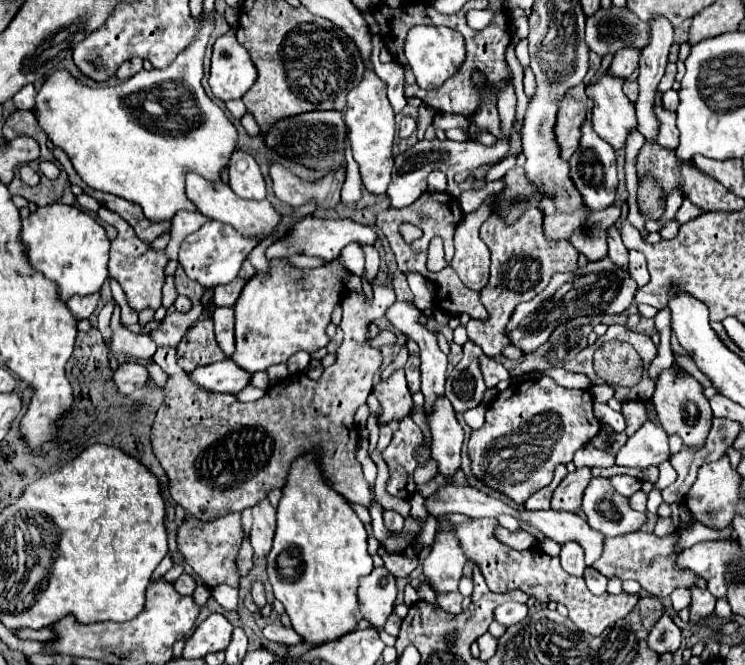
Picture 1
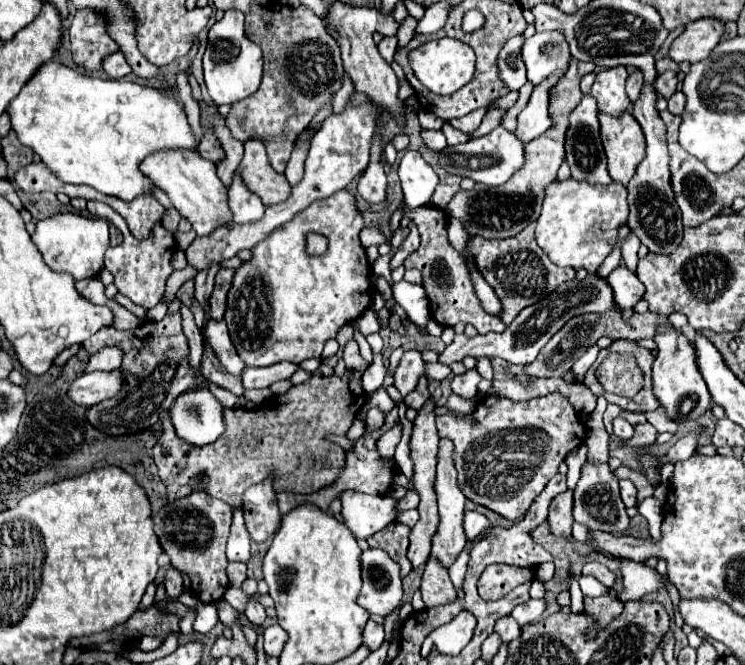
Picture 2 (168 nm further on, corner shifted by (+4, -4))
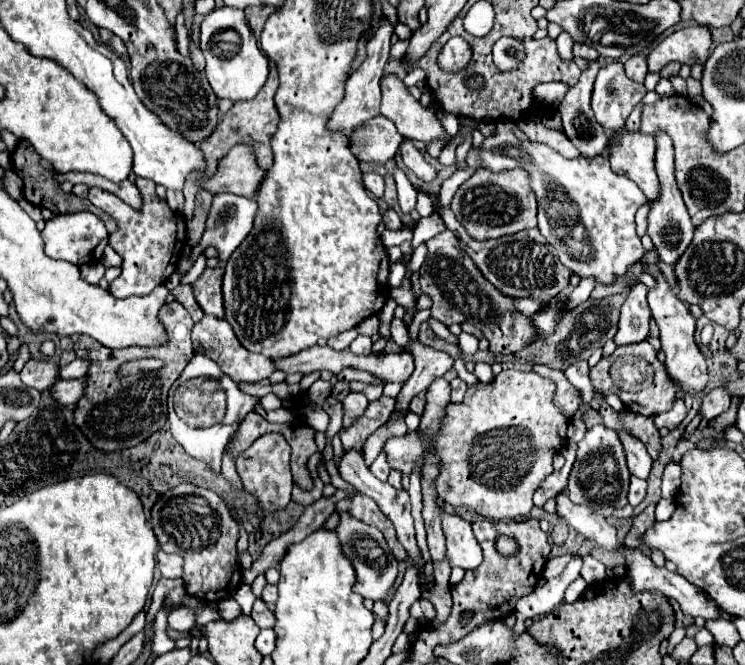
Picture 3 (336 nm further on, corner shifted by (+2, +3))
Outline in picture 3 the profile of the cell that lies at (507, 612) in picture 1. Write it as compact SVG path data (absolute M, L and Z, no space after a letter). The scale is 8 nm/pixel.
M575 558L567 564L567 568L563 570L561 576L551 578L545 586L535 588L531 594L523 596L523 600L519 600L519 604L515 606L515 616L517 620L521 618L523 622L527 618L537 618L537 616L545 616L549 614L553 608L557 608L563 602L563 594L565 588L579 578L579 570L581 570L581 558Z

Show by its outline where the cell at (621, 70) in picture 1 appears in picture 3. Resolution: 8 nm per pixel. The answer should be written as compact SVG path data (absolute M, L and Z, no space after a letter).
M619 60L603 66L595 78L591 108L603 128L617 130L625 126L631 110L647 94L643 84L637 84L625 76Z

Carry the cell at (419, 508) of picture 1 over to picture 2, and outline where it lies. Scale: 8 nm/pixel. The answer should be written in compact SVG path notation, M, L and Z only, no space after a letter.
M397 521L389 523L385 529L375 533L367 539L369 547L381 547L389 553L389 557L401 567L401 577L407 577L411 573L411 563L407 559L407 547L409 547L409 527L401 525Z

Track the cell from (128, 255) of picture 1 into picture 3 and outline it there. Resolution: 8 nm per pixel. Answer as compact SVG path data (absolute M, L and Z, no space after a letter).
M137 178L137 186L143 196L143 208L137 212L131 206L127 206L121 198L113 196L111 192L105 192L101 188L89 190L89 202L107 212L113 220L117 220L119 228L115 234L109 236L109 246L123 258L121 264L121 276L111 282L109 292L115 298L127 298L127 296L147 296L153 288L163 284L175 270L181 256L181 250L185 246L185 218L177 214L167 206L165 200L161 200L155 194L155 182Z

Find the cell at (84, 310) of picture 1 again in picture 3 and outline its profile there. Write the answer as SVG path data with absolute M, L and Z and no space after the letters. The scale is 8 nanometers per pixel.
M95 262L95 264L85 264L81 266L81 276L85 282L91 282L91 284L99 284L99 280L103 278L105 274L105 268L101 262Z

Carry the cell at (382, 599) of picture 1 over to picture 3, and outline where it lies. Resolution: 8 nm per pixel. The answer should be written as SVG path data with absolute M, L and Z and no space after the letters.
M341 514L341 522L339 522L335 532L341 540L345 556L355 566L355 572L357 572L357 582L353 586L355 592L361 594L363 598L387 600L389 590L391 590L391 586L395 584L395 578L397 578L397 560L395 560L395 556L391 556L391 550L387 548L383 534L377 528L371 528L371 526L359 522L359 520L355 520L353 516L347 516L347 514Z

